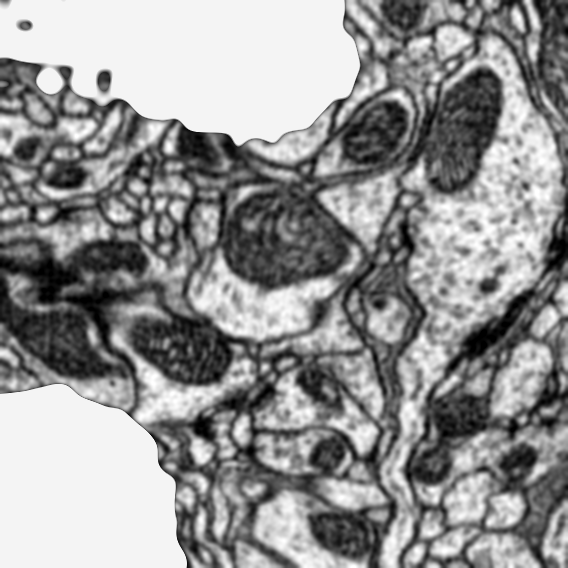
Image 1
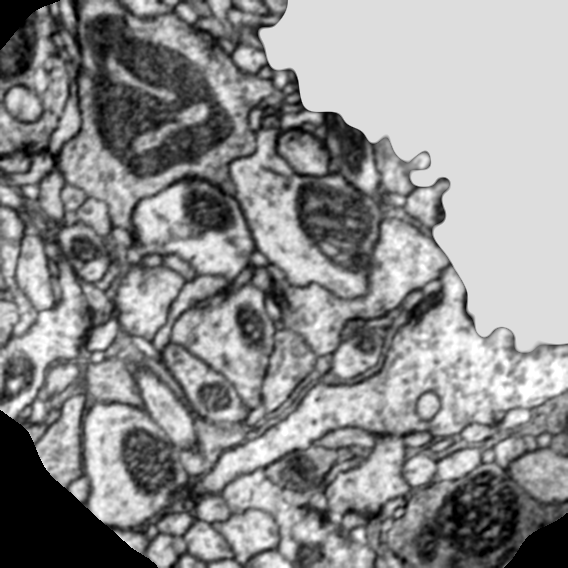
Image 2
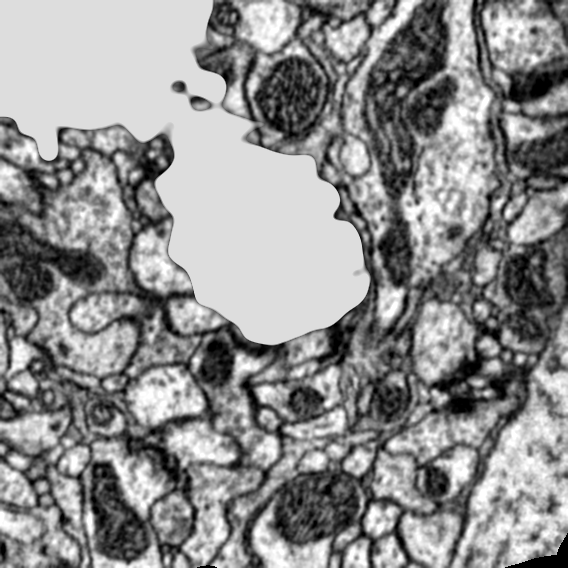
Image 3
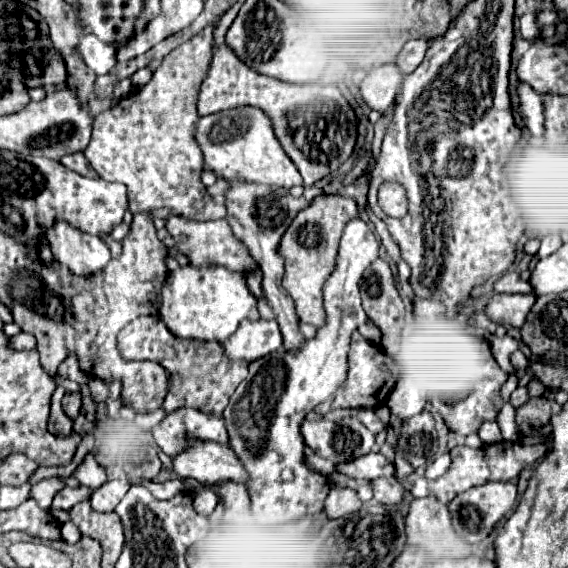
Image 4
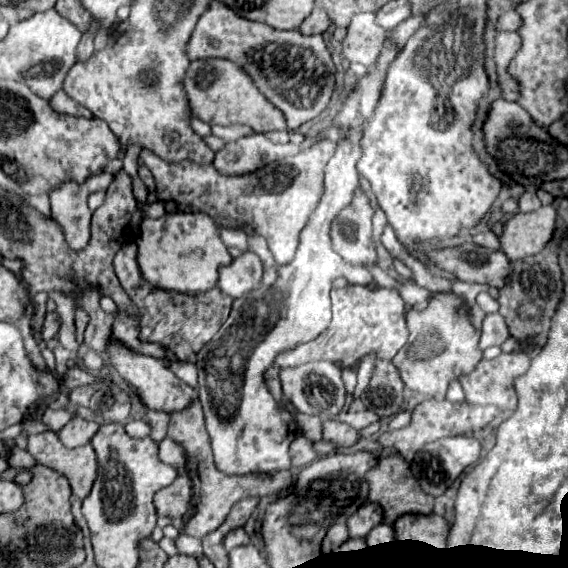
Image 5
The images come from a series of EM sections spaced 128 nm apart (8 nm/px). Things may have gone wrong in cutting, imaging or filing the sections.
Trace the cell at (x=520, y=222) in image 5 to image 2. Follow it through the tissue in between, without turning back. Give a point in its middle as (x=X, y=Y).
(x=549, y=478)

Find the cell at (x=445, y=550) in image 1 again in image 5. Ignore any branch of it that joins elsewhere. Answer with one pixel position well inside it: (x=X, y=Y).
(x=369, y=516)

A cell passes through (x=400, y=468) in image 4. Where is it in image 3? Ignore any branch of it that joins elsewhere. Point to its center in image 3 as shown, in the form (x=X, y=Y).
(x=366, y=395)

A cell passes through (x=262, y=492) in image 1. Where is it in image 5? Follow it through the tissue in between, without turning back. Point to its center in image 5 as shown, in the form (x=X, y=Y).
(x=214, y=494)

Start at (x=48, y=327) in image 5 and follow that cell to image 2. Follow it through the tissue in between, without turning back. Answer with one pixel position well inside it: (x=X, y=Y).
(x=20, y=165)

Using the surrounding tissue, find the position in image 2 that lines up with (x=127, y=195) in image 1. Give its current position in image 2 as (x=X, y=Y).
(x=264, y=77)

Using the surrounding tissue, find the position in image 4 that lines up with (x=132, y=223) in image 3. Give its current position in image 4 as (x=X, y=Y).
(x=173, y=260)

